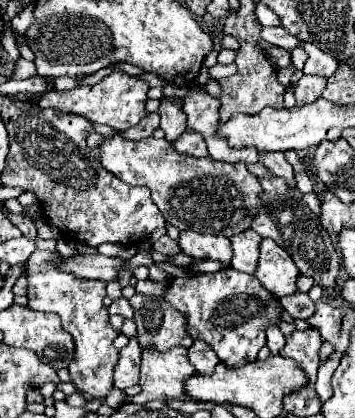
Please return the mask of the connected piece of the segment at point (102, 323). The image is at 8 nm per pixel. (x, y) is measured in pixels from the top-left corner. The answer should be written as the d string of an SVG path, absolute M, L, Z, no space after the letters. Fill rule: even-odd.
M37 249L29 261L27 261L27 281L29 281L29 287L27 287L27 307L33 309L33 311L49 311L49 313L57 313L61 317L61 323L63 327L73 335L73 341L75 341L75 357L69 365L69 371L71 371L71 377L73 377L73 385L85 393L87 397L91 399L105 399L109 389L113 387L113 367L117 363L117 357L119 357L119 351L113 347L113 339L117 337L117 331L111 327L109 323L109 315L107 315L107 309L103 305L103 299L105 299L105 281L93 281L93 279L77 279L75 275L71 273L65 273L65 271L59 271L57 269L57 263L61 261L61 255L59 251L41 251Z

